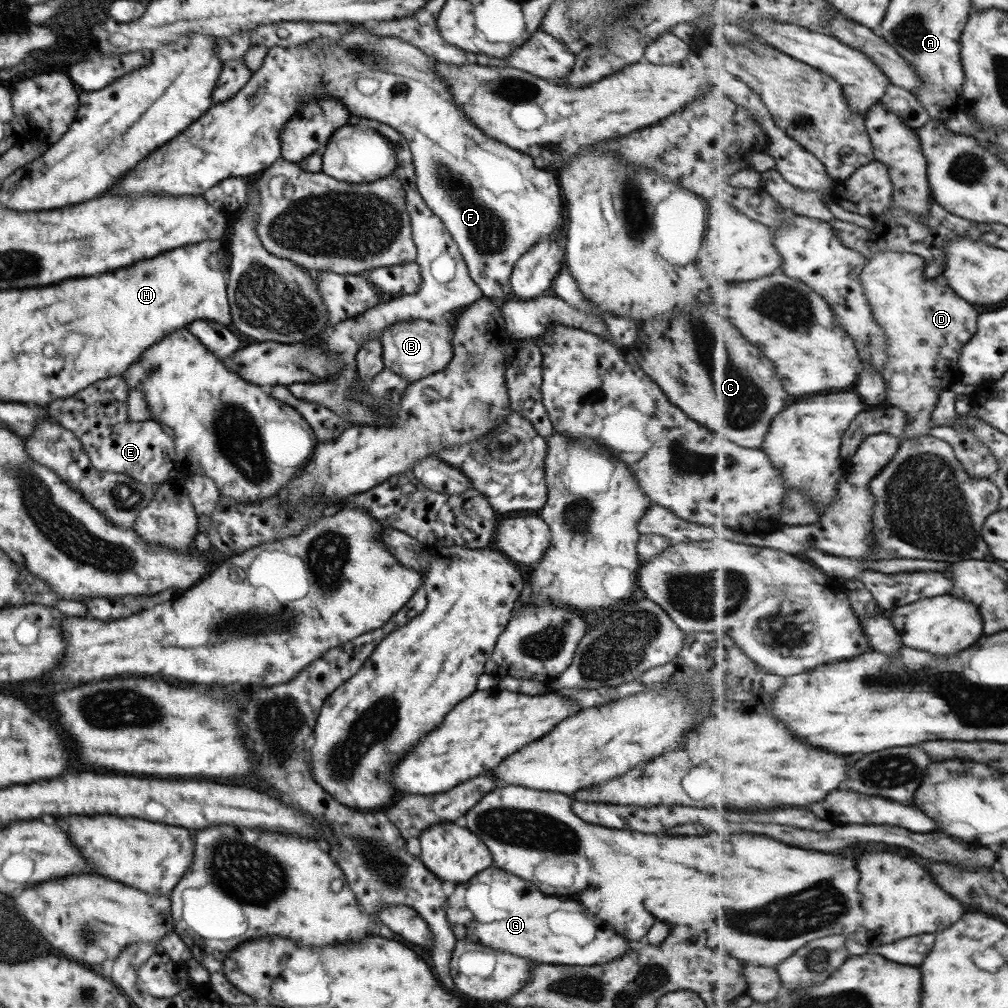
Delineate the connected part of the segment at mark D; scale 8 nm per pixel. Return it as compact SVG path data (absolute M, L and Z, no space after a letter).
M887 250L879 252L866 264L861 279L867 299L871 301L875 321L883 326L890 343L891 360L887 362L887 368L882 374L888 386L885 402L903 409L903 412L910 416L911 424L907 424L905 432L909 439L925 437L929 435L934 425L932 416L942 392L959 379L959 362L962 359L963 347L978 332L979 312L975 310L973 304L969 304L969 301L957 296L944 275L936 279L928 278L925 258L912 252Z

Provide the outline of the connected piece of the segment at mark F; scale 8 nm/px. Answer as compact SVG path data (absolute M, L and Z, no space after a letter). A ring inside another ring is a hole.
M363 30L345 34L337 44L319 46L273 47L266 52L260 67L249 77L243 89L229 100L211 105L197 120L187 125L175 138L168 140L142 158L122 179L108 188L107 195L169 196L201 195L220 180L229 177L249 179L280 157L278 132L288 118L309 99L331 94L339 99L350 116L376 120L394 128L408 144L418 193L427 208L441 219L444 229L457 245L468 275L483 297L497 303L511 293L509 277L515 261L535 243L554 237L565 219L565 206L556 176L533 166L532 157L513 150L485 136L459 110L451 98L451 89L442 83L434 60L413 44L400 38L377 38Z

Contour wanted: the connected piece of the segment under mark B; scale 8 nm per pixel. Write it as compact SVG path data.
M413 320L395 322L377 337L382 346L381 359L385 368L407 382L443 371L452 360L450 337L454 328L439 321Z

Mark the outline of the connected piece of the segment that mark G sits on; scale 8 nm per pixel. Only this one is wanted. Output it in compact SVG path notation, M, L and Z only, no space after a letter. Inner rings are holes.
M491 866L474 874L465 883L456 883L446 898L445 918L456 939L483 944L509 952L521 958L529 958L543 964L577 964L591 966L609 962L628 951L628 941L583 908L579 912L577 902L563 902L541 894L535 882L517 878L500 868ZM565 920L565 930L563 930Z

